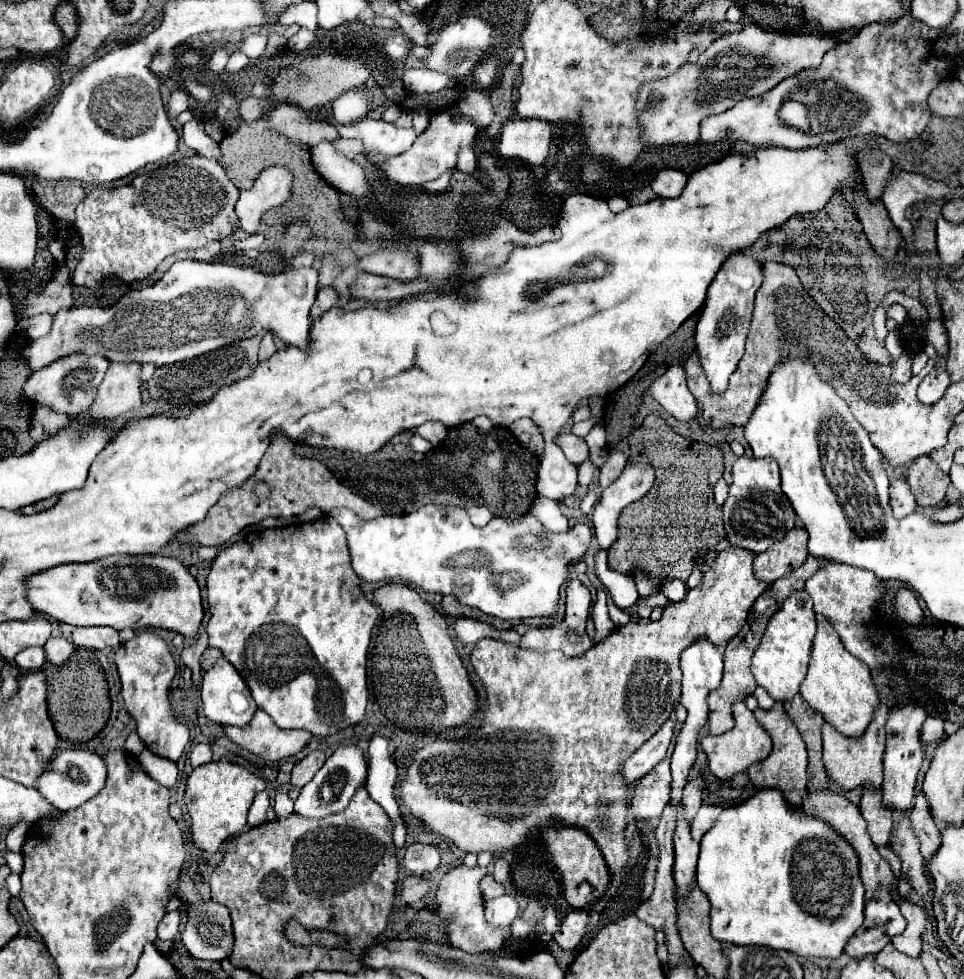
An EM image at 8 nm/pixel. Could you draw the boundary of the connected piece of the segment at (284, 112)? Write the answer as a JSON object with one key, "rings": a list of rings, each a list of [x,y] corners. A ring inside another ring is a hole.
{"rings":[[[276,104],[264,118],[268,118],[290,142],[302,142],[310,148],[322,140],[338,140],[338,132],[330,122],[310,118],[292,104]]]}

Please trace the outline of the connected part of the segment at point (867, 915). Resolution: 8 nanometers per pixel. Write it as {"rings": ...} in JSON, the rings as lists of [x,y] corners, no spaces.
{"rings":[[[876,888],[872,900],[864,908],[864,924],[848,940],[844,954],[864,958],[878,954],[896,934],[902,934],[902,914],[892,902],[888,890]]]}

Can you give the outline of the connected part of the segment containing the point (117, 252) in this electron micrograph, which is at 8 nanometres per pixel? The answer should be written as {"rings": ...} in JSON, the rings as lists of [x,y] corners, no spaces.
{"rings":[[[204,156],[182,158],[170,162],[162,168],[138,174],[130,184],[118,188],[94,188],[90,196],[86,196],[76,206],[76,222],[74,228],[80,234],[82,246],[86,248],[82,260],[72,276],[76,286],[86,286],[100,297],[102,295],[101,282],[110,276],[124,280],[126,284],[138,282],[148,278],[158,264],[180,250],[196,250],[212,240],[230,238],[238,230],[238,216],[234,212],[234,204],[238,200],[238,188],[226,176],[224,168],[208,160]]]}

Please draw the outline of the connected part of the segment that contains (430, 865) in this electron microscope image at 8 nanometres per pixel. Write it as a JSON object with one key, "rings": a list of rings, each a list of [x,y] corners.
{"rings":[[[410,844],[402,864],[412,876],[430,876],[440,864],[440,852],[430,844]]]}

